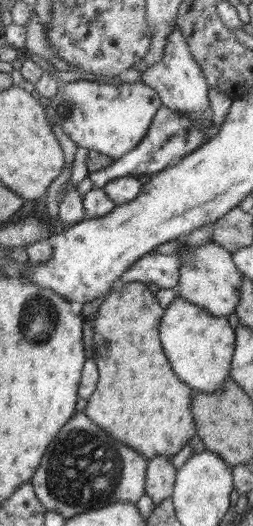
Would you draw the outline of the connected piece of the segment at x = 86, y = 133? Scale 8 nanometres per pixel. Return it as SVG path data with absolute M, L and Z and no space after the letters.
M81 80L59 86L58 93L51 98L50 104L44 107L44 111L52 126L62 128L63 132L69 134L69 138L75 142L77 147L86 148L88 151L97 151L115 160L139 145L161 105L158 93L143 82L134 84L123 82L121 86L114 86L113 84Z

